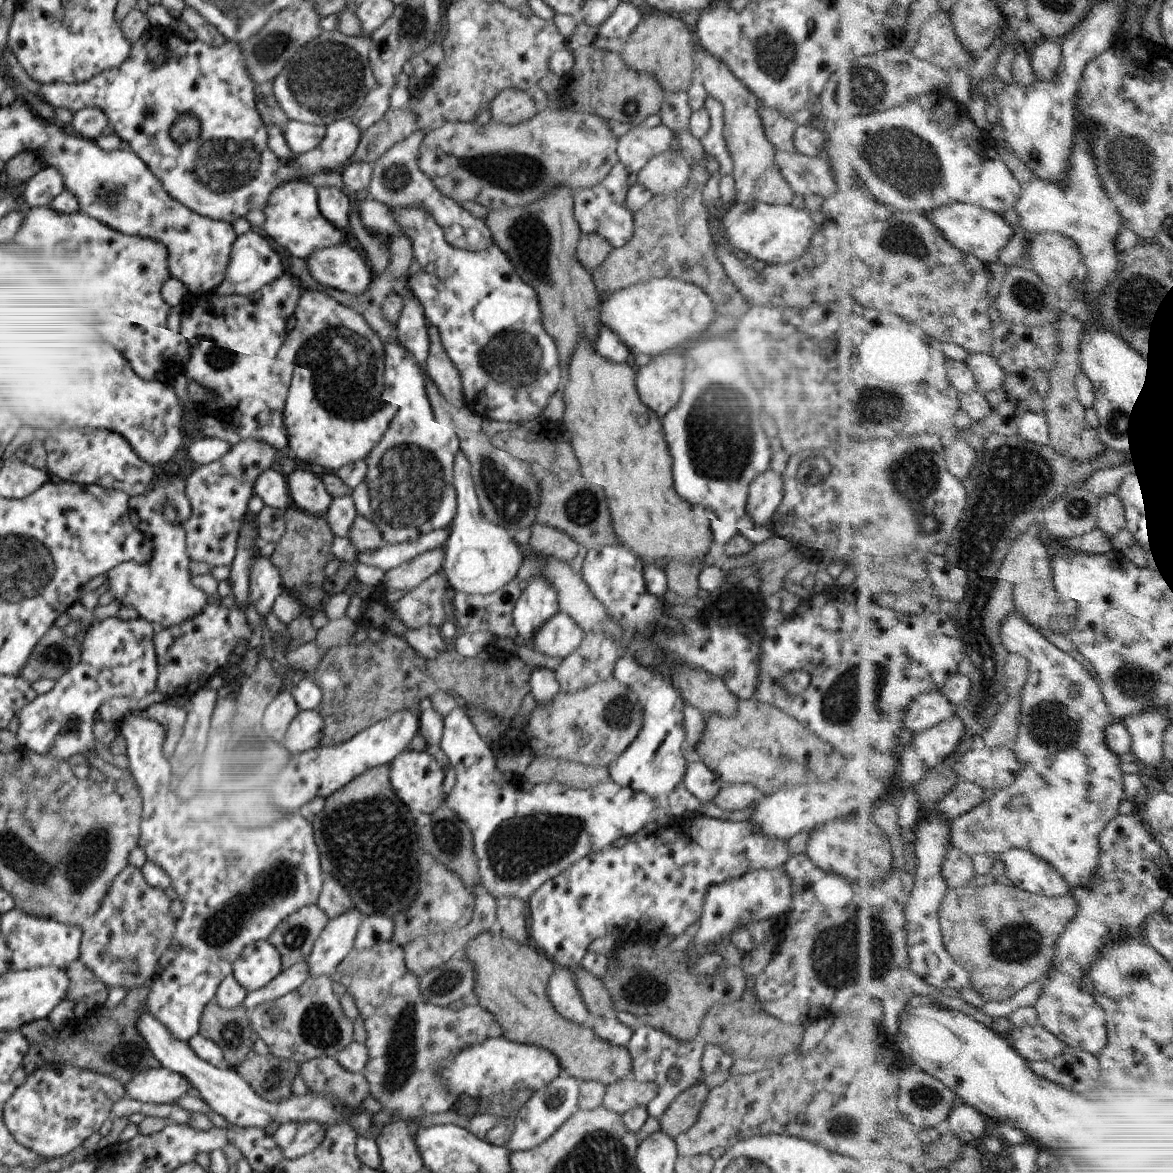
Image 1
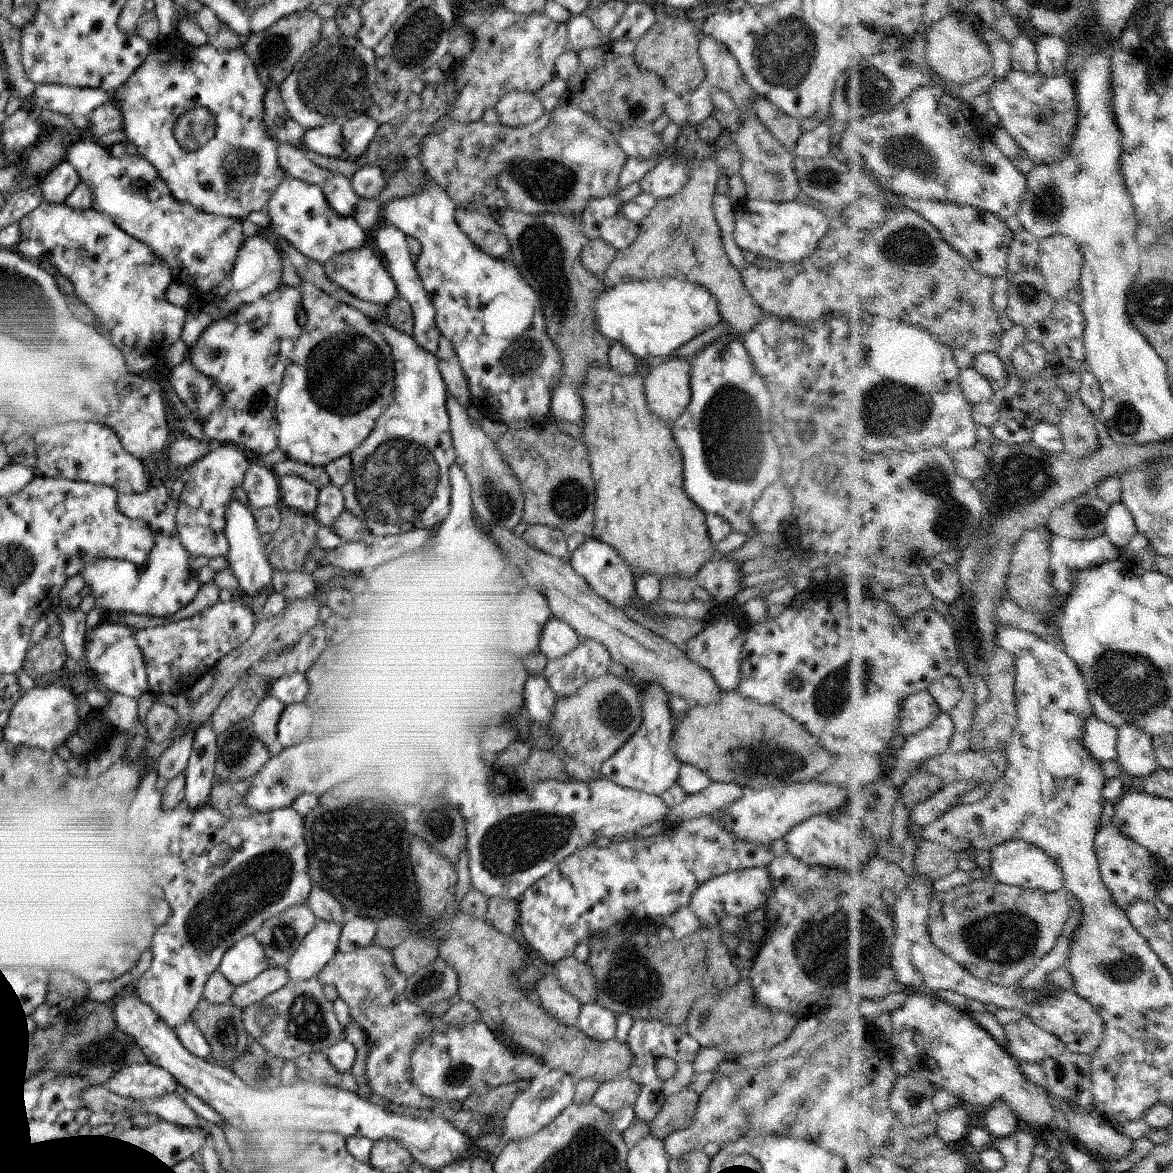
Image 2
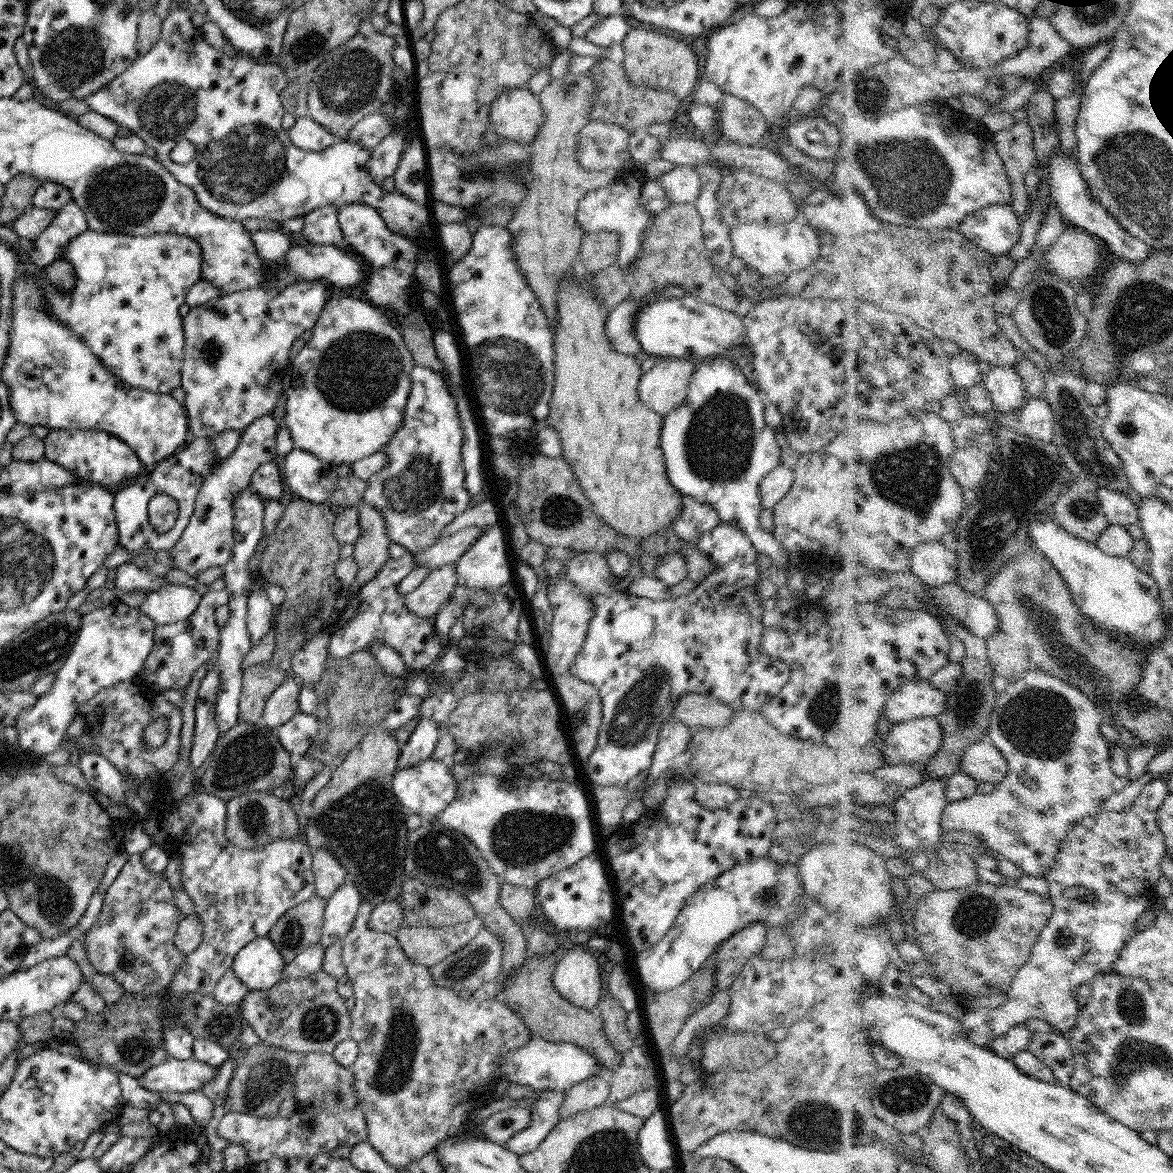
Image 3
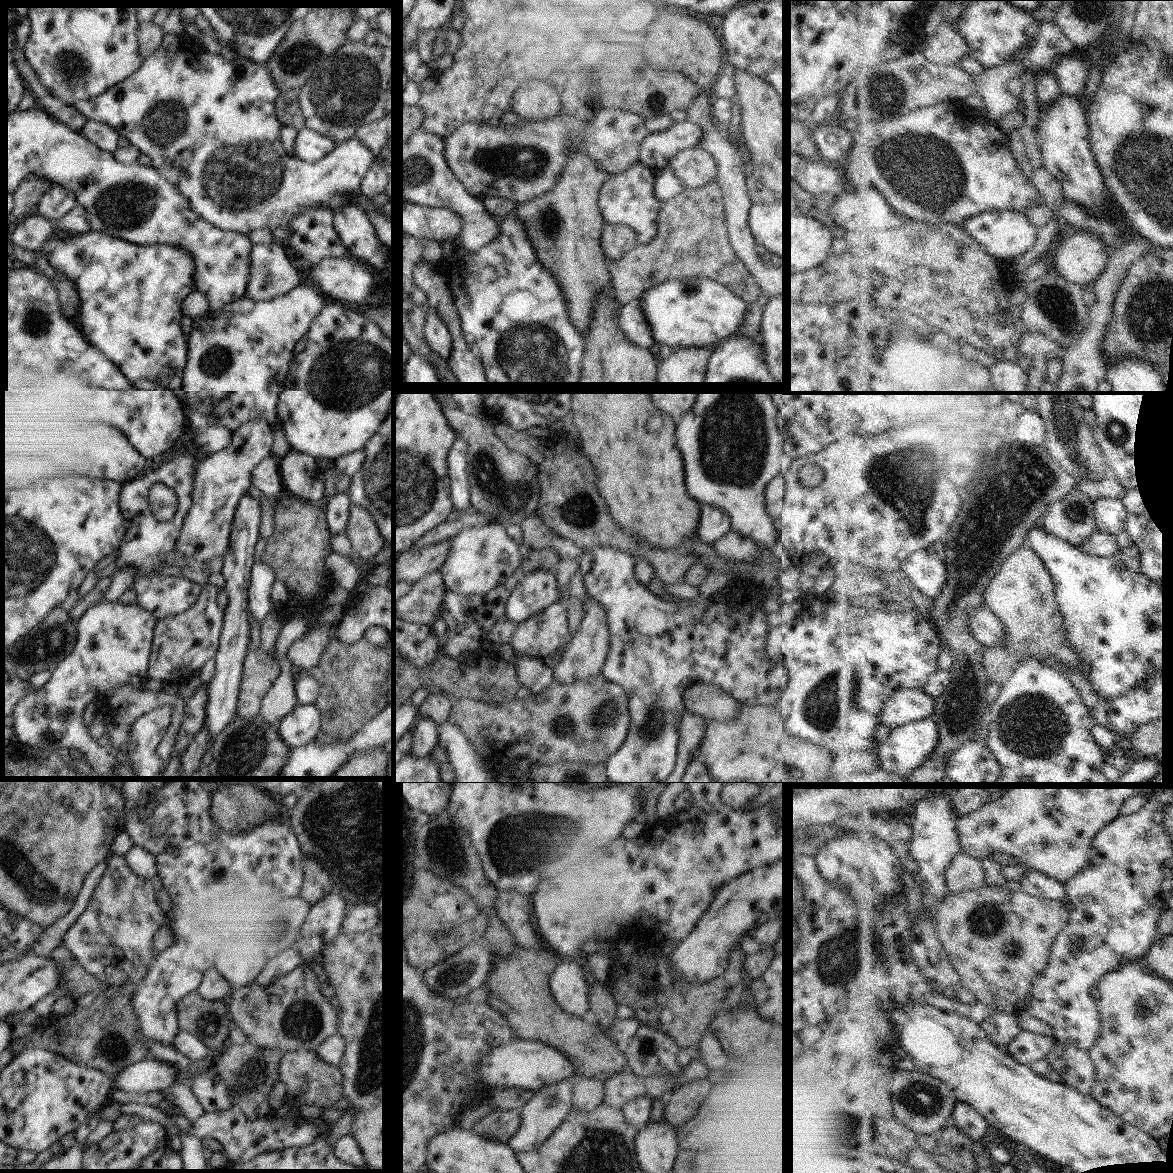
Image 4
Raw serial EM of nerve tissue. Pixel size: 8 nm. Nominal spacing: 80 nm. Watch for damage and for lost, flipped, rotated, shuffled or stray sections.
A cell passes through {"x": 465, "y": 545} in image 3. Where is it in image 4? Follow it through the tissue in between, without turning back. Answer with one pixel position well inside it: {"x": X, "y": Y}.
{"x": 414, "y": 564}

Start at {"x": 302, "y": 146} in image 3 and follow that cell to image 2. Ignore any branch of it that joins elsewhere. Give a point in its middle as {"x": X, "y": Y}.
{"x": 328, "y": 141}

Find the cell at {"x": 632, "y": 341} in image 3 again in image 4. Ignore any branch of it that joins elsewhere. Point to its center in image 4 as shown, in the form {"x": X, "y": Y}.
{"x": 636, "y": 330}

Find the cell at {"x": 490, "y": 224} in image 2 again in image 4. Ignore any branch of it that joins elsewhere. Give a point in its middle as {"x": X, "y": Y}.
{"x": 420, "y": 170}

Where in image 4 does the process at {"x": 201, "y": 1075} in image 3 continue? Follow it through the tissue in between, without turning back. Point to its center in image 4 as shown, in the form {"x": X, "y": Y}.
{"x": 149, "y": 1075}

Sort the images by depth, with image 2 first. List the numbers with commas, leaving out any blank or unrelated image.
2, 1, 4, 3

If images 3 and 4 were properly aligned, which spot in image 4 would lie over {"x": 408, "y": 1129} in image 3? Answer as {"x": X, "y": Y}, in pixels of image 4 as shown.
{"x": 409, "y": 1131}

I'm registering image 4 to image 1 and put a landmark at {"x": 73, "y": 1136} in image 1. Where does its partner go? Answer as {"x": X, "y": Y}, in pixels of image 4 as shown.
{"x": 53, "y": 1128}

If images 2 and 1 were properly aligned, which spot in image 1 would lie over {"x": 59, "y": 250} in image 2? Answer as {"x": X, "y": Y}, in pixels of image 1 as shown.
{"x": 49, "y": 247}

